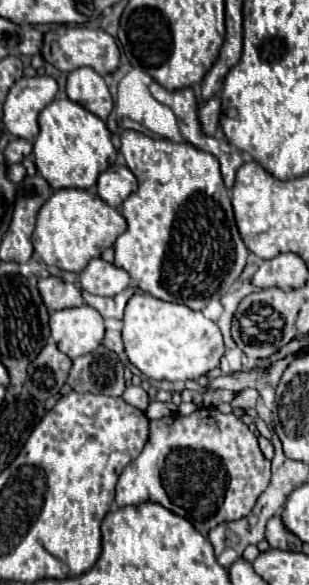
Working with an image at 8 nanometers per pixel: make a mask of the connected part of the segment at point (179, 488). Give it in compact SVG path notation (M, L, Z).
M208 407L186 417L172 413L150 421L148 431L146 447L118 479L116 503L120 507L154 501L188 517L202 535L208 535L220 523L246 517L270 483L270 461L262 455L256 435L234 413L224 415Z

